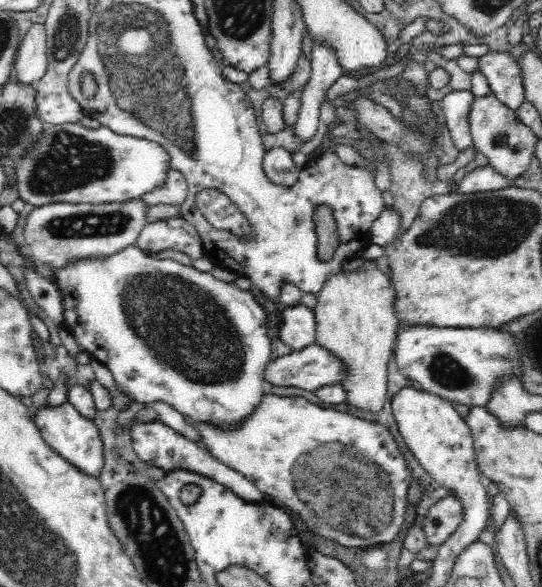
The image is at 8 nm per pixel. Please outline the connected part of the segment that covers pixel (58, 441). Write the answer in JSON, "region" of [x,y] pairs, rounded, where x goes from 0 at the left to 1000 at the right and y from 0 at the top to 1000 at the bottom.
{"region":[[[90,688],[76,690],[72,697],[65,698],[59,716],[79,748],[125,789],[138,792],[157,806],[183,813],[194,782],[188,751],[172,717],[153,714],[148,704],[129,690],[96,693]]]}

